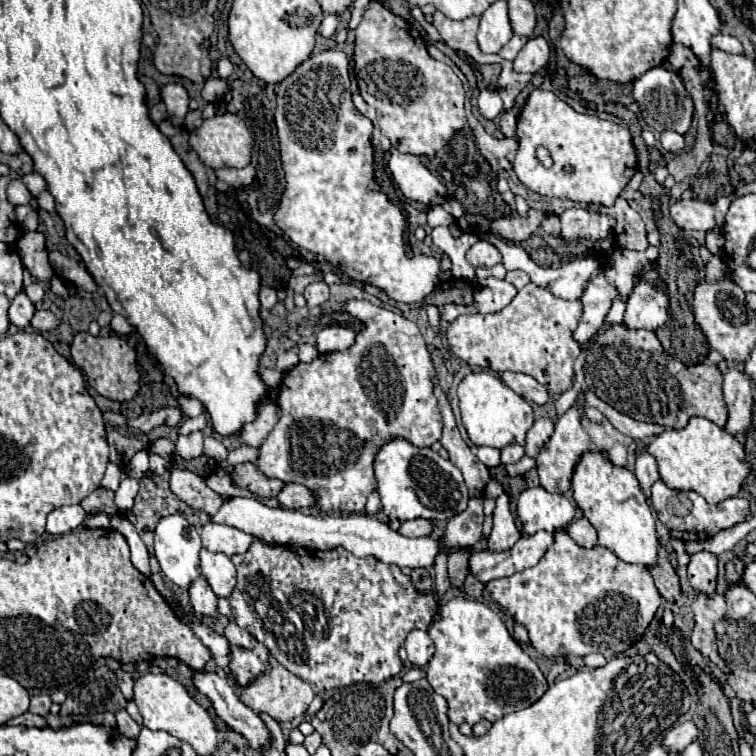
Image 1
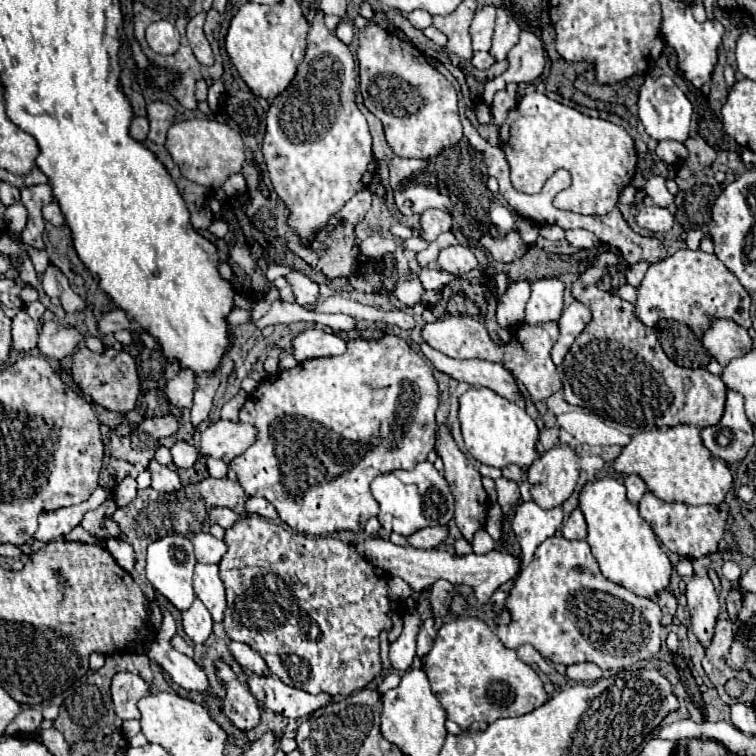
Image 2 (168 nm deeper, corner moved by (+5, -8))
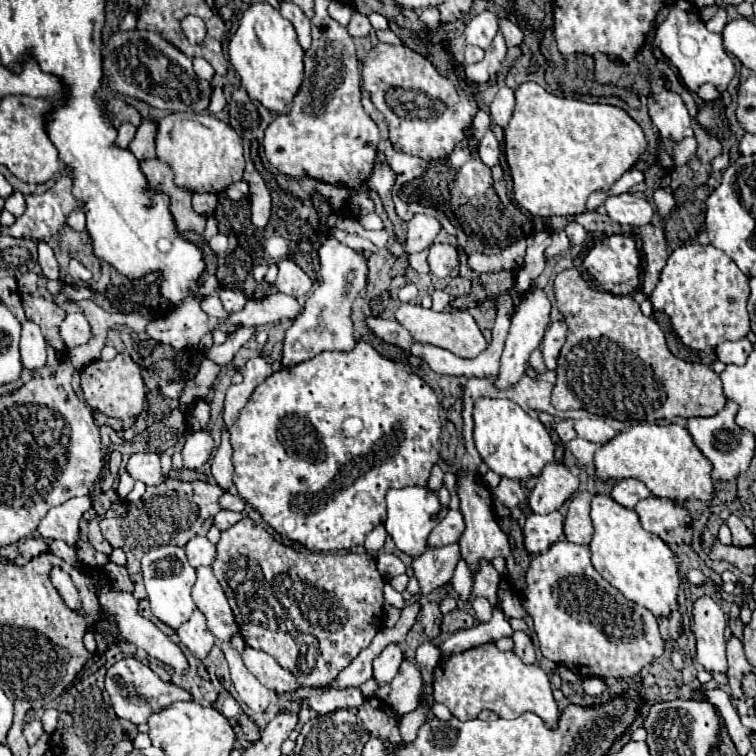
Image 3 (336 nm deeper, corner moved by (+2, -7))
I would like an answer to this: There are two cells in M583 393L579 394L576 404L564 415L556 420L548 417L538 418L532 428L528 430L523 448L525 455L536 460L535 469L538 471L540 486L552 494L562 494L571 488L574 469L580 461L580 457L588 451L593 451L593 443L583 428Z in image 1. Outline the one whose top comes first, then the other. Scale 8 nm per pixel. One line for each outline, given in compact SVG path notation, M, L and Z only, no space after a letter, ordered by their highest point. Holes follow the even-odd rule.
M583 393L579 394L576 404L572 406L564 415L555 420L554 433L550 436L548 443L543 444L535 458L540 486L552 494L562 494L568 492L571 488L572 475L574 469L580 461L580 457L588 451L593 451L593 443L583 428Z
M548 417L536 419L525 438L523 445L525 455L535 459L543 444L548 443L550 436L554 433L554 427L555 420L549 419Z

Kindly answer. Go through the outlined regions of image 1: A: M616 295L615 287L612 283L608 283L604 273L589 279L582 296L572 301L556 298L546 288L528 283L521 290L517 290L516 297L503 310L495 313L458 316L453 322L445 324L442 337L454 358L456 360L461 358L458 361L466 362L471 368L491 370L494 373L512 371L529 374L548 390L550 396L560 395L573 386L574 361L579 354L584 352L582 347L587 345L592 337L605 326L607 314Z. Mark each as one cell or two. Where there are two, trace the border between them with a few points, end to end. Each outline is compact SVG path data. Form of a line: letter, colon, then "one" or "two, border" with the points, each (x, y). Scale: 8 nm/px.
A: two, border (579, 299), (581, 313), (577, 324), (571, 332), (571, 336), (581, 347)

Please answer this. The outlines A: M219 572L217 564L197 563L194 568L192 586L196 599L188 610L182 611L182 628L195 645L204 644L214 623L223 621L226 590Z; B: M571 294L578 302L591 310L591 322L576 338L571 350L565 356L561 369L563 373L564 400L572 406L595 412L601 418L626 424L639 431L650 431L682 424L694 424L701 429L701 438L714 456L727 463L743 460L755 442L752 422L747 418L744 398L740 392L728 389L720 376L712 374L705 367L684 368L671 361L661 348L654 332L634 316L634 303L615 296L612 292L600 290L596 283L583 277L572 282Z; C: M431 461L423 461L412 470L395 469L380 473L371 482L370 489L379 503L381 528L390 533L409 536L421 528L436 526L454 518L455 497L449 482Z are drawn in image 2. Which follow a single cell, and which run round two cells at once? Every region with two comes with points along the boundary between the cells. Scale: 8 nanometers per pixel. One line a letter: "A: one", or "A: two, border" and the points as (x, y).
A: two, border (196, 599), (206, 607), (214, 622)
B: two, border (727, 388), (722, 415), (713, 426), (701, 429)
C: one

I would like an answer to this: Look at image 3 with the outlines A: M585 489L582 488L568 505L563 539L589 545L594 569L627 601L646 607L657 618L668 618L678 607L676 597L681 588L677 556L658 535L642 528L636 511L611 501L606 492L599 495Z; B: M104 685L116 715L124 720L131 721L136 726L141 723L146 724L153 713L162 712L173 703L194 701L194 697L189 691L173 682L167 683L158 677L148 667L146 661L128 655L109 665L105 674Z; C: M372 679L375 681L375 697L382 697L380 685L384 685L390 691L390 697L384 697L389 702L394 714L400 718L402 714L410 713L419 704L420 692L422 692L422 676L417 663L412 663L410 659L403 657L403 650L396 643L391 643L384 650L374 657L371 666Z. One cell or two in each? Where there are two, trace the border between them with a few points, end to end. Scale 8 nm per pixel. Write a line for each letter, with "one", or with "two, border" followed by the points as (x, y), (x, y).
A: two, border (595, 493), (590, 502), (593, 532), (589, 544)
B: one
C: two, border (403, 657), (398, 663), (397, 672), (388, 683), (388, 687)

